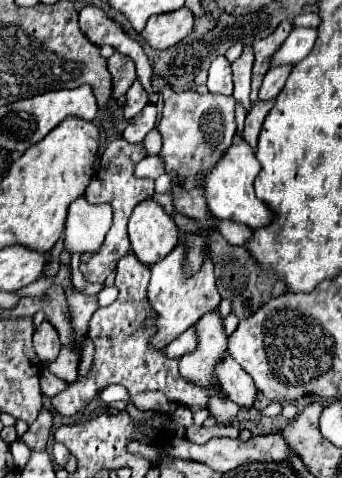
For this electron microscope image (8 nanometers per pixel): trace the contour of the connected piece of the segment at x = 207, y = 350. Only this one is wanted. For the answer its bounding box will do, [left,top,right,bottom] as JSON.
[179,312,227,386]

